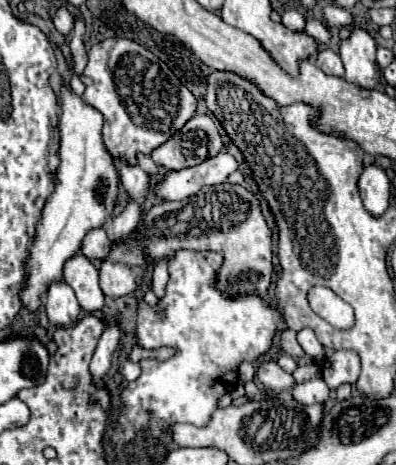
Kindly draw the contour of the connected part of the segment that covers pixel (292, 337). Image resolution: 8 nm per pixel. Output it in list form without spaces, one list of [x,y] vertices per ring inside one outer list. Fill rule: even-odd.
[[[285,330],[285,332],[281,334],[281,348],[283,348],[289,356],[293,356],[293,358],[305,356],[303,348],[301,348],[299,342],[297,342],[297,334],[295,334],[293,330]]]

